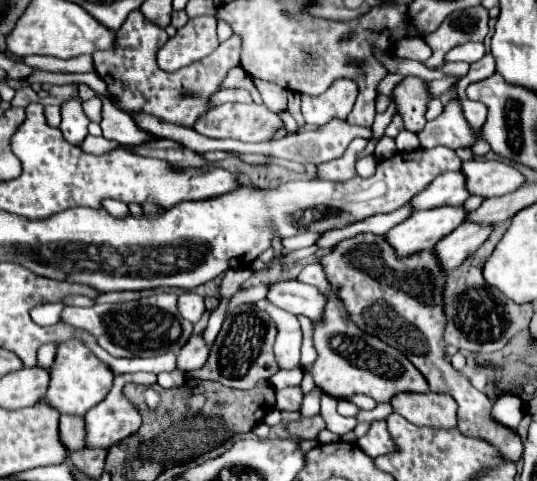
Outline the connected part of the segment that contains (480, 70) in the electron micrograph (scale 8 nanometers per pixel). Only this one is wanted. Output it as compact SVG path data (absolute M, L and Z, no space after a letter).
M484 56L482 60L470 64L470 72L458 82L458 94L464 94L466 86L472 84L472 82L480 82L480 80L486 80L494 74L494 60L490 56Z

